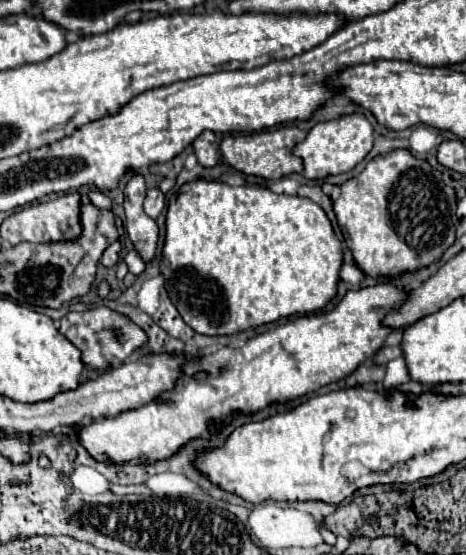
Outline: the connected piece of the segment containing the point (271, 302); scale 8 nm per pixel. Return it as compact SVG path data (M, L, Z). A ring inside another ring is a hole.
M194 180L186 182L180 186L180 192L170 198L168 212L166 212L166 236L164 236L164 248L162 248L162 260L160 260L160 272L164 276L164 288L184 318L184 322L196 330L198 334L206 336L220 336L220 334L236 334L248 328L256 328L260 324L274 322L278 318L286 318L292 314L308 314L314 310L320 310L336 296L336 286L338 286L338 272L342 266L342 246L338 238L334 236L332 224L324 210L312 202L310 198L300 198L300 196L288 196L288 194L274 194L268 188L252 188L252 186L238 186L230 188L222 184L220 180Z

